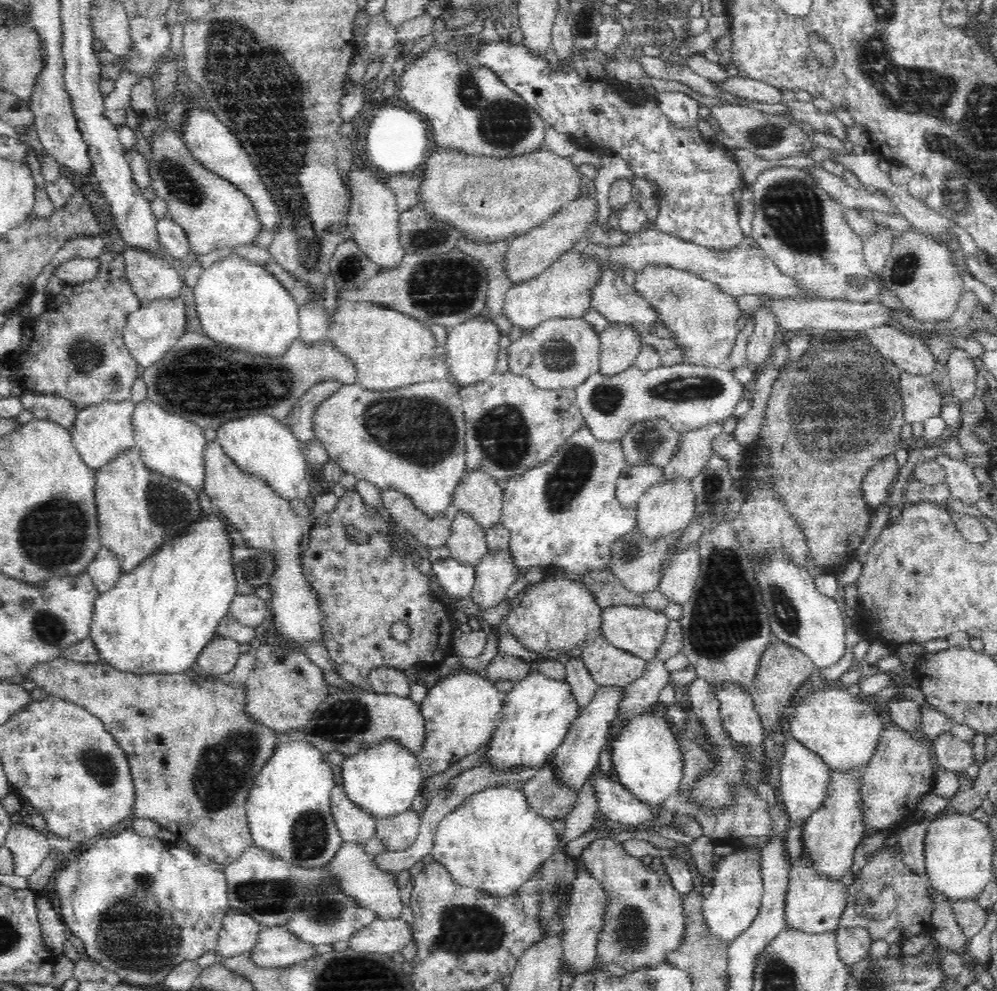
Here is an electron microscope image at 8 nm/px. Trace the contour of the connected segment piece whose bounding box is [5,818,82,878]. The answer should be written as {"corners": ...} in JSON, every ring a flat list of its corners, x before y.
{"corners":[[17,818,8,829,8,834,5,836,5,845,12,851,13,873,24,878,34,874,34,871,40,866,50,849,74,852,74,850,78,850,82,846,58,838,49,832,49,829,48,834,40,834]]}

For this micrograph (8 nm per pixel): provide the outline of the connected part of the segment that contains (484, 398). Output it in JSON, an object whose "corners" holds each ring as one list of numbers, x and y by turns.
{"corners":[[439,345,438,353,443,358,447,368,447,379,456,386,462,399,463,415,465,420,465,463,467,470,482,469,492,473,496,480,501,478,510,479,520,474,528,467,536,463,544,462,552,456,563,442,585,422,584,415,578,406,575,389,564,387,554,390,544,389,536,386,532,379,524,375,498,372,492,373,482,382,470,386,462,386,452,375,452,369,448,367,448,357,446,357,446,346]]}

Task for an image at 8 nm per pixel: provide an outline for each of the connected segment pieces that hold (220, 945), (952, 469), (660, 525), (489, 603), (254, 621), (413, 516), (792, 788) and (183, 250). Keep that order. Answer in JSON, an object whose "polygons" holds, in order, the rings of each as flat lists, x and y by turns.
{"polygons":[[[230,907,224,915,223,928,214,948,217,956,250,954,259,940,261,930,262,924,252,915]],[[946,454,938,455,936,460,944,467,950,494,964,503,976,503,981,498,981,483,972,467,960,460,952,460]],[[686,475,664,480,649,488,638,501,636,506,636,520,638,527,650,539,668,538,677,530,684,530,693,519,696,511,696,493,692,487,692,479]],[[488,549,475,566,471,597,487,609,505,600,509,588,518,580,520,567,509,549]],[[254,593,236,595,229,608,229,614,244,626,251,626,254,629,266,623,265,619,269,617,264,599]],[[386,487,381,492,381,500,392,521,405,528,421,544,428,548,446,546,451,533,451,522,444,511,428,517,404,491,394,487]],[[786,733,784,736,784,756,778,765,776,774,777,789,781,795,783,804,792,816,792,826,807,818,816,810,824,798,826,798,826,790,828,790,828,773,829,766,814,751,802,745,798,739,791,737]],[[168,216,158,223,158,241,167,258,174,264,176,260,184,260,191,254,191,245,186,232]]]}

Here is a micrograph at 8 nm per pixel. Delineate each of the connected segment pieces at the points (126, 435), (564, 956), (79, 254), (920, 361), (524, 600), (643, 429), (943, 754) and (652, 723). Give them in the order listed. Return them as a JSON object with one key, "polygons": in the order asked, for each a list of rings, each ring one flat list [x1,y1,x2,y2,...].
{"polygons":[[[104,399,87,407,80,407,73,418,71,437,75,448,86,465,96,470,100,465,116,458,122,450,135,446,132,413,135,403,132,399]],[[583,863,577,866,577,877,574,880,572,890,568,912,563,922,564,932,560,936,562,939,561,960,563,960,563,968,566,970,570,970,570,972,574,970,574,974,584,974,597,962,596,943,598,934,602,930,605,894,601,884,589,876]],[[99,235,88,237,76,236,62,244,62,248,51,258,54,270,68,259,96,259,104,251,104,240]],[[872,327,864,333,880,353,896,363,900,370,910,374,930,373,935,368,936,358,917,337,902,328]],[[575,577,526,584,520,603,508,612,504,620,510,634,530,652,579,652,582,646,601,630,601,609,585,584]],[[654,417,634,422,621,440,627,464,654,464,664,468,676,454,679,434,666,419]],[[942,732,933,740,938,762,944,768,961,773,974,764,973,743,960,740,948,732]],[[659,712,632,718,614,738,612,765,624,789,643,804,659,808,680,789,684,776,684,758,670,720]]]}

